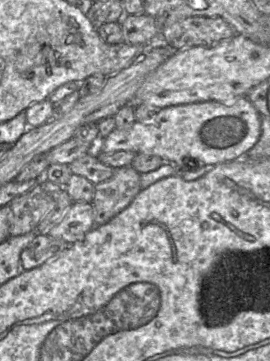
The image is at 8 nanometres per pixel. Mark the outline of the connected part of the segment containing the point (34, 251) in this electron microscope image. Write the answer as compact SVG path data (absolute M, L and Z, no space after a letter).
M39 234L22 251L21 264L24 270L31 270L51 260L53 257L66 250L70 244L51 238L48 235Z

